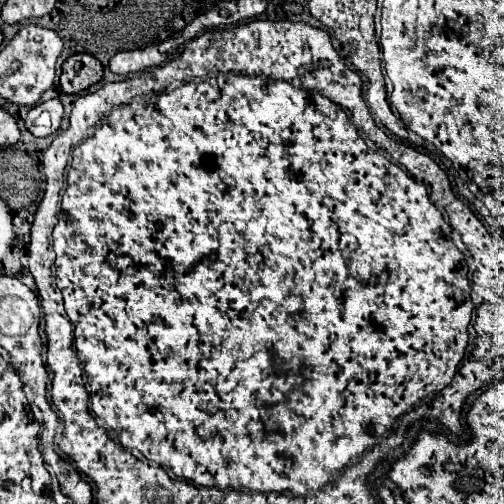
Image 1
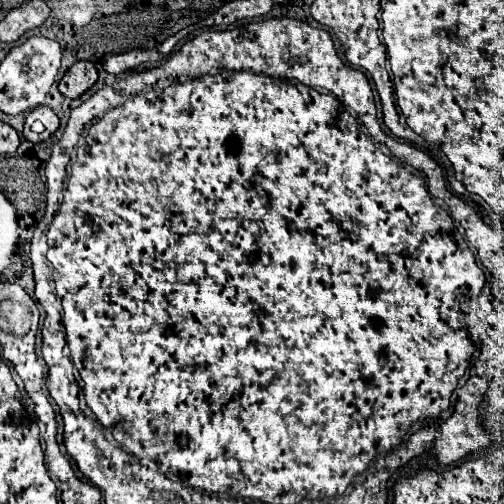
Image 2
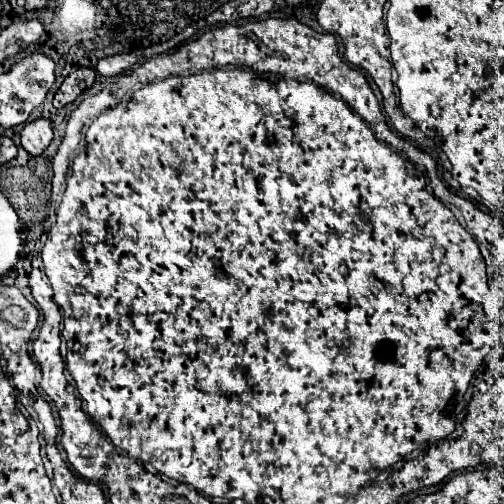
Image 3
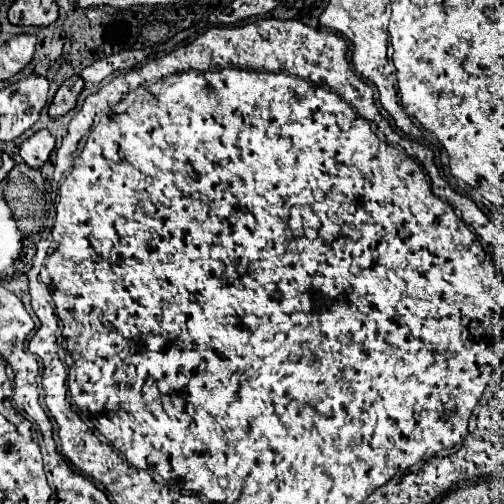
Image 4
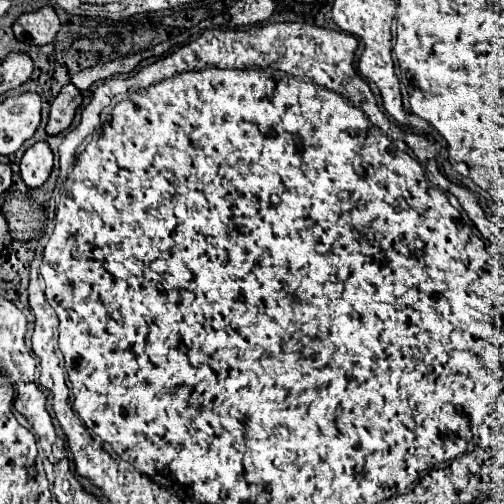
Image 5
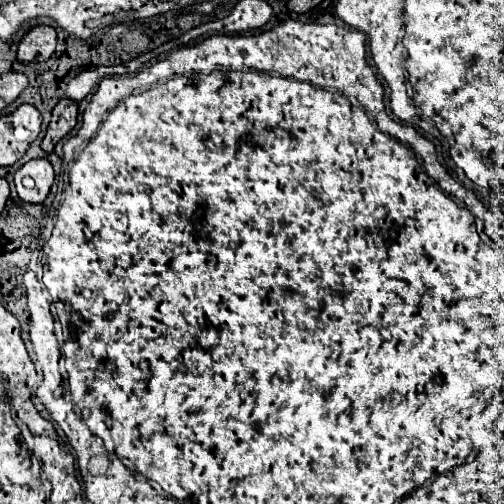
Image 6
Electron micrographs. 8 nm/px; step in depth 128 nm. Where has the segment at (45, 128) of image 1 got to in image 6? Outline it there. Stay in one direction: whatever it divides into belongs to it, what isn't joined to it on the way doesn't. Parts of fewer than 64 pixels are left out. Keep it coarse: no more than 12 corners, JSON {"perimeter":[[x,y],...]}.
{"perimeter":[[32,158],[14,174],[22,202],[44,202],[54,170]]}

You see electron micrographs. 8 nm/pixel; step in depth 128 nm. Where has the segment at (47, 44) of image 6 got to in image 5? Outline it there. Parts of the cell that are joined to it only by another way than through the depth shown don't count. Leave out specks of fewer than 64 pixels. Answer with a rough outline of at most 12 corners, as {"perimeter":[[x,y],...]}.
{"perimeter":[[52,6],[24,12],[14,22],[16,38],[48,44],[60,20]]}

